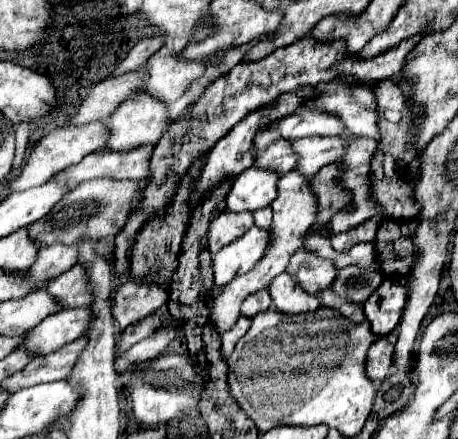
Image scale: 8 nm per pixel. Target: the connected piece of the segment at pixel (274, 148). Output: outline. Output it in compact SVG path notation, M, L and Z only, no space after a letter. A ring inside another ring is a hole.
M264 129L264 133L258 133L254 147L256 167L272 167L284 175L298 165L298 153L292 149L292 141L280 137L276 129Z

